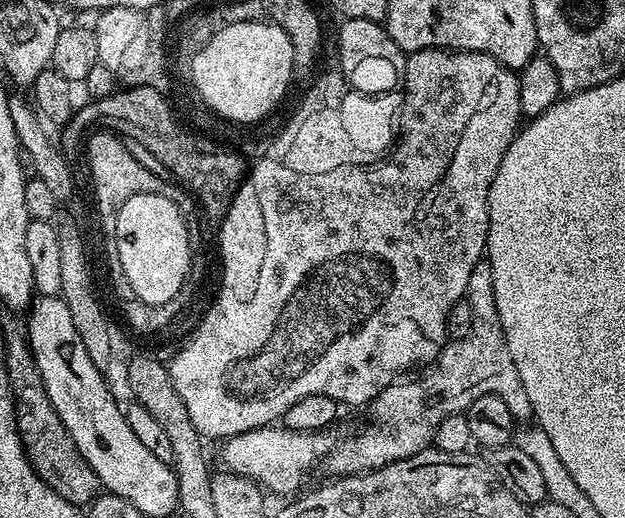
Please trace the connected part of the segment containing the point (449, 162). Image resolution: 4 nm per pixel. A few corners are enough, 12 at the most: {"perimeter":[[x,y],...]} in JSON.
{"perimeter":[[406,56],[378,172],[253,165],[169,361],[199,435],[437,361],[523,119]]}

